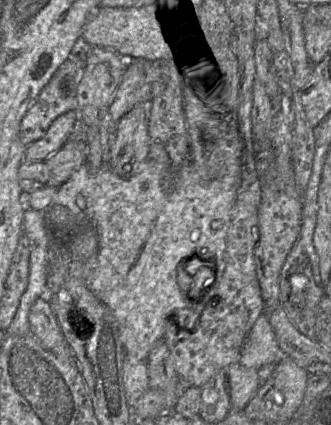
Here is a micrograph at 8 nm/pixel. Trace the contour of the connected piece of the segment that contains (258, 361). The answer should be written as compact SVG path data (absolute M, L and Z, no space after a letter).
M264 313L255 321L246 337L241 348L240 363L246 368L258 371L264 365L276 364L283 356L268 317Z

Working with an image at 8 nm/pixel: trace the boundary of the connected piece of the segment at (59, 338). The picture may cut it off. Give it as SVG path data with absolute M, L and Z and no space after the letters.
M39 298L29 312L31 334L41 345L58 355L73 357L48 301Z

